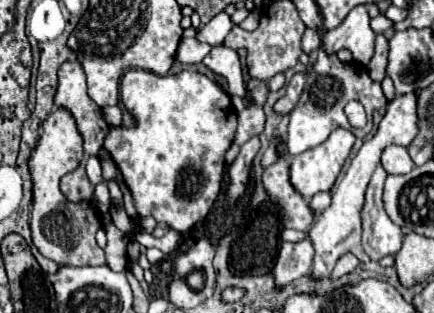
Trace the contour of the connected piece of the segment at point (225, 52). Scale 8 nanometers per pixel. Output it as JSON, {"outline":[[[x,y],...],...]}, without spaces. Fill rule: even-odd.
{"outline":[[[223,45],[214,46],[202,61],[212,71],[227,80],[228,92],[232,96],[242,96],[246,106],[246,86],[242,77],[242,66],[236,50]]]}

